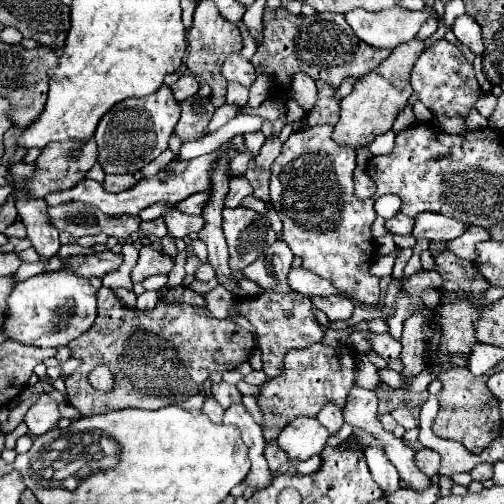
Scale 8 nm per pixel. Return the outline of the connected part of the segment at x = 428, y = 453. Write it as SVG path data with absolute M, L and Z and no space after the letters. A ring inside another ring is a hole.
M423 448L415 454L415 464L425 476L435 476L439 472L439 460L439 454L429 448Z

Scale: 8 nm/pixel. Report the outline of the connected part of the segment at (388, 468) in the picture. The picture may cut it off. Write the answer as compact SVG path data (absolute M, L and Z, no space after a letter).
M371 446L365 450L365 460L373 480L381 486L385 494L393 494L399 488L399 474L395 466L387 460L385 452L379 446Z

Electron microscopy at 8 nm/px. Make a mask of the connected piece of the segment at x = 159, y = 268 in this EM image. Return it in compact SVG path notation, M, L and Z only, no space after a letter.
M143 246L139 260L137 260L135 268L131 270L131 280L133 280L133 284L139 284L153 274L169 274L173 264L175 262L171 256L163 256L161 252L153 250L151 246Z

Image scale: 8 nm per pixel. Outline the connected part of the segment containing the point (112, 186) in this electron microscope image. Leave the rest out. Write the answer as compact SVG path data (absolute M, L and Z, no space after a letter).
M109 174L109 176L105 176L105 182L103 182L103 188L107 192L121 192L121 190L127 190L131 186L135 186L135 178L131 174L125 174L125 176Z

